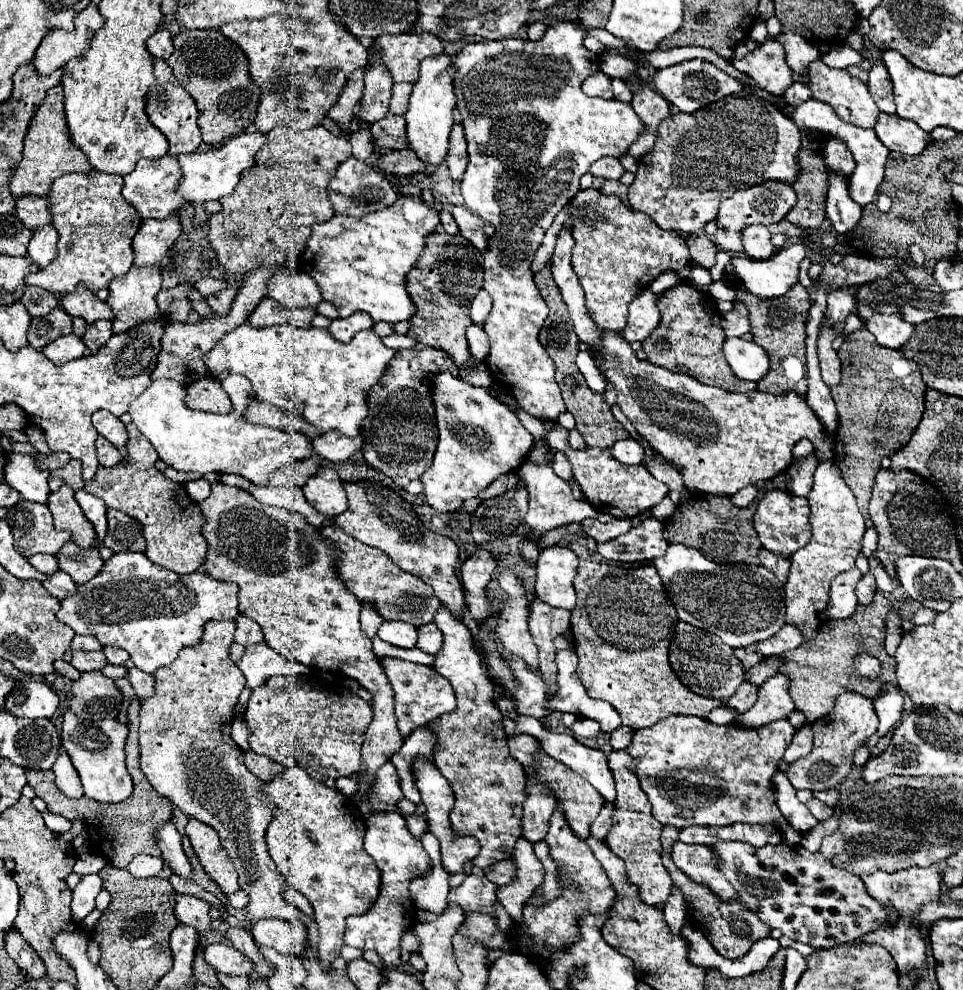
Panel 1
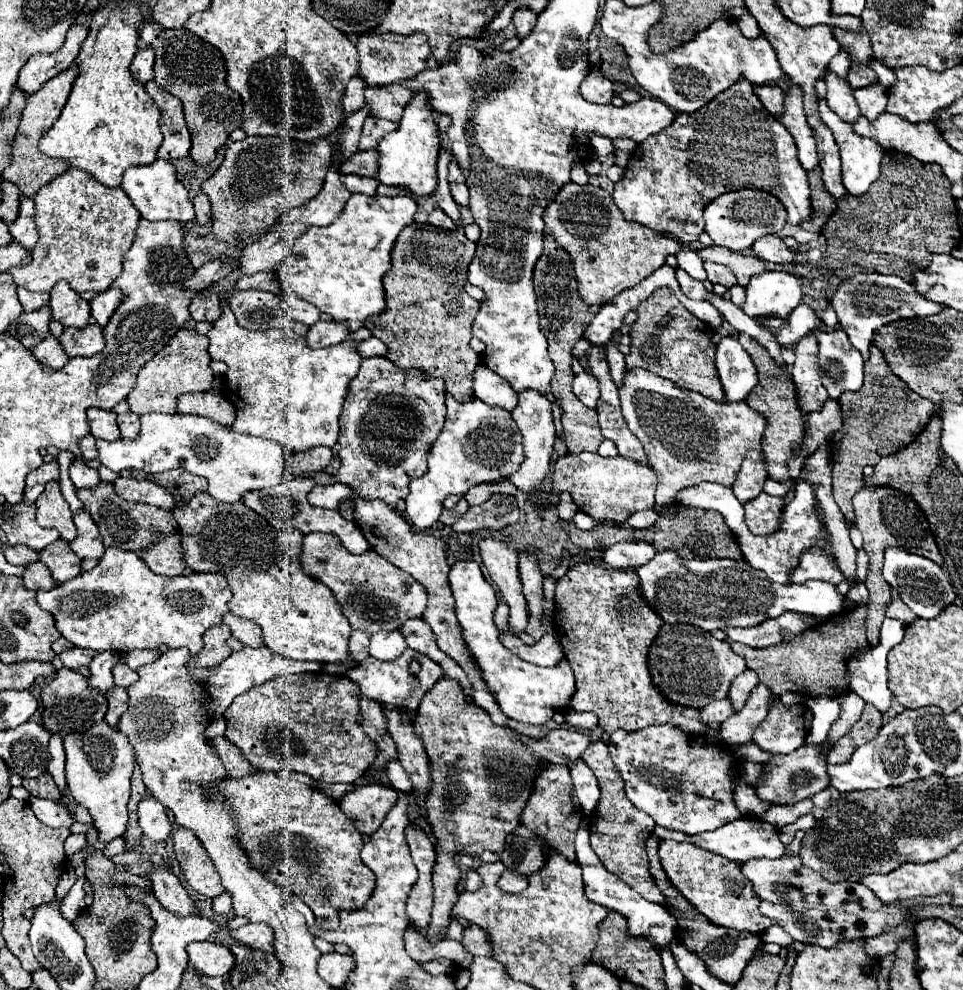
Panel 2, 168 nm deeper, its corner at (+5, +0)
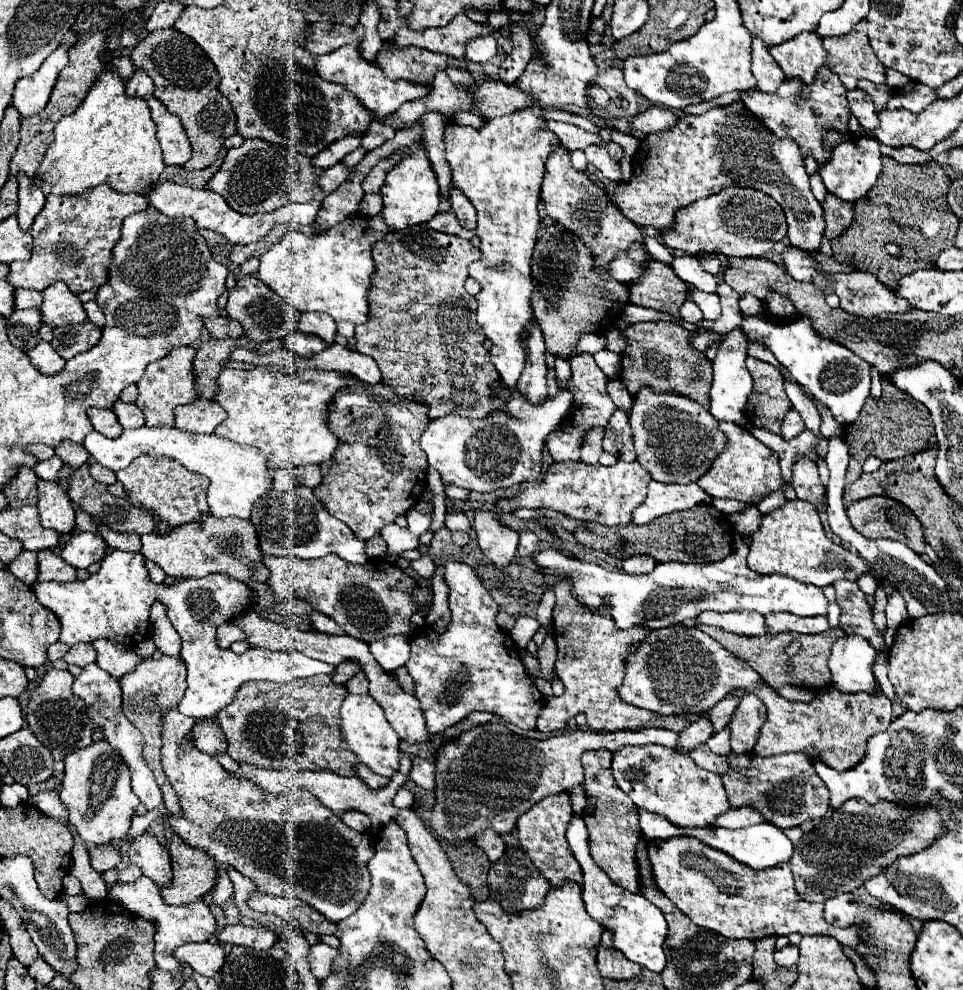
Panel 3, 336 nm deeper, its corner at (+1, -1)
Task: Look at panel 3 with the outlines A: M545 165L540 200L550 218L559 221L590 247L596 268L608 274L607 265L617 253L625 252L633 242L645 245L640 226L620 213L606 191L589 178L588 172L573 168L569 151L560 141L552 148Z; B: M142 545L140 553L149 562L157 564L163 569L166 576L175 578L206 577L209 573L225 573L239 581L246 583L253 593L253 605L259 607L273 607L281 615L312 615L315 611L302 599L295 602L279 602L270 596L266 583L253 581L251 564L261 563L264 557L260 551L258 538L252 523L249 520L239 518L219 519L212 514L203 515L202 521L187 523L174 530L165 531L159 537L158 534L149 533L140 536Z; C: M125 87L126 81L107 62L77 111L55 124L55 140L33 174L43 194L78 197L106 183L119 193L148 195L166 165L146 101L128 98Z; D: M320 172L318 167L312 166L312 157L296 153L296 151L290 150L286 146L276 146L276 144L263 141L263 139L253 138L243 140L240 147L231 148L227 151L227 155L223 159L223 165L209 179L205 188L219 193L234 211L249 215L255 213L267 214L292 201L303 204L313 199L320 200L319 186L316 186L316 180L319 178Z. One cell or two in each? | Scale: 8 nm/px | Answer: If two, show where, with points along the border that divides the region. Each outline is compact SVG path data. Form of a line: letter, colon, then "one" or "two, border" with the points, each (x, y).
A: one
B: one
C: one
D: one

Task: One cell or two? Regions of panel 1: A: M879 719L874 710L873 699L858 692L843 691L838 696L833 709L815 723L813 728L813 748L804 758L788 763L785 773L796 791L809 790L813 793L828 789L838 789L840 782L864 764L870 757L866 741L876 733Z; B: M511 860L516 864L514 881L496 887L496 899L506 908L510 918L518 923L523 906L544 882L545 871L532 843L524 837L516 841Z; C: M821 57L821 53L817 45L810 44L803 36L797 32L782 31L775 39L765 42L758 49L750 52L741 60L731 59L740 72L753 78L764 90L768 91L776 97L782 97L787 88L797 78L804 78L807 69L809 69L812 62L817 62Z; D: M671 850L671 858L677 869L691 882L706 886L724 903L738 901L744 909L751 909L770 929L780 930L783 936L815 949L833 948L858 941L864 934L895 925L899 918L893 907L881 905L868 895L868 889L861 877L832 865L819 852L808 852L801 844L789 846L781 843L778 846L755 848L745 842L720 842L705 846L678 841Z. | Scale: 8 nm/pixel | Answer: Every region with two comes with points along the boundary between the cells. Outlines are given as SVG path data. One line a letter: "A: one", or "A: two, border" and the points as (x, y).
A: two, border (865, 743), (851, 755), (851, 763), (855, 768)
B: one
C: two, border (775, 40), (782, 45), (787, 66), (796, 78)
D: two, border (712, 846), (719, 869), (736, 890), (740, 899), (749, 908)

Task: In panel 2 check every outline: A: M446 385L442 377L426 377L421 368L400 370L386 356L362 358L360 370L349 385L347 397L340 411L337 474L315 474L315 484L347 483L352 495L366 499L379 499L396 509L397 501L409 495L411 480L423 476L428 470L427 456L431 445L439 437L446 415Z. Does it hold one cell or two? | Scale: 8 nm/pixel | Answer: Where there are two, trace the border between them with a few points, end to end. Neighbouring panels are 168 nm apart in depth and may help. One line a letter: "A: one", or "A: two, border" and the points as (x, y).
A: one

